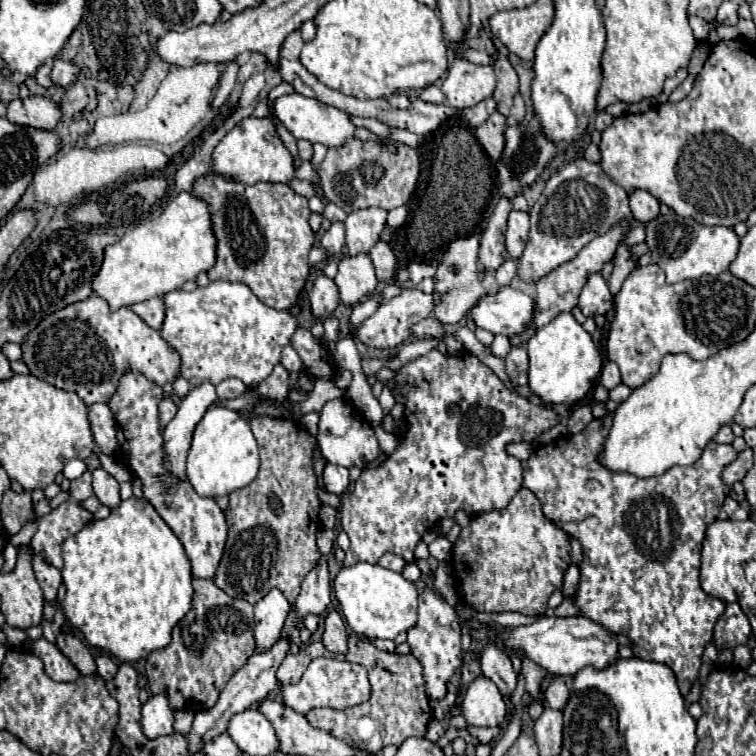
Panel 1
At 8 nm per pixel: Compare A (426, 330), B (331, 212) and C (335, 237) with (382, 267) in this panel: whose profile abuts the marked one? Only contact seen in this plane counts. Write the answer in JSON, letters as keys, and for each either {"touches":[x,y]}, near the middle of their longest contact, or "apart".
{"A":"apart","B":"apart","C":"apart"}

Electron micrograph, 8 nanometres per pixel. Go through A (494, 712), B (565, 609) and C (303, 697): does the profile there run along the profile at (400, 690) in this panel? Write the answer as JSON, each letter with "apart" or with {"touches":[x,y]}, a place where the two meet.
{"A":"apart","B":"apart","C":{"touches":[357,703]}}

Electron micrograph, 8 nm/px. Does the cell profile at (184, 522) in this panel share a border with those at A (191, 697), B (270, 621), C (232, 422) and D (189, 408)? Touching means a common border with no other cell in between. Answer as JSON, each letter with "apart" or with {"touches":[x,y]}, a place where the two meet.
{"A":{"touches":[203,578]},"B":"apart","C":{"touches":[196,491]},"D":{"touches":[165,459]}}

